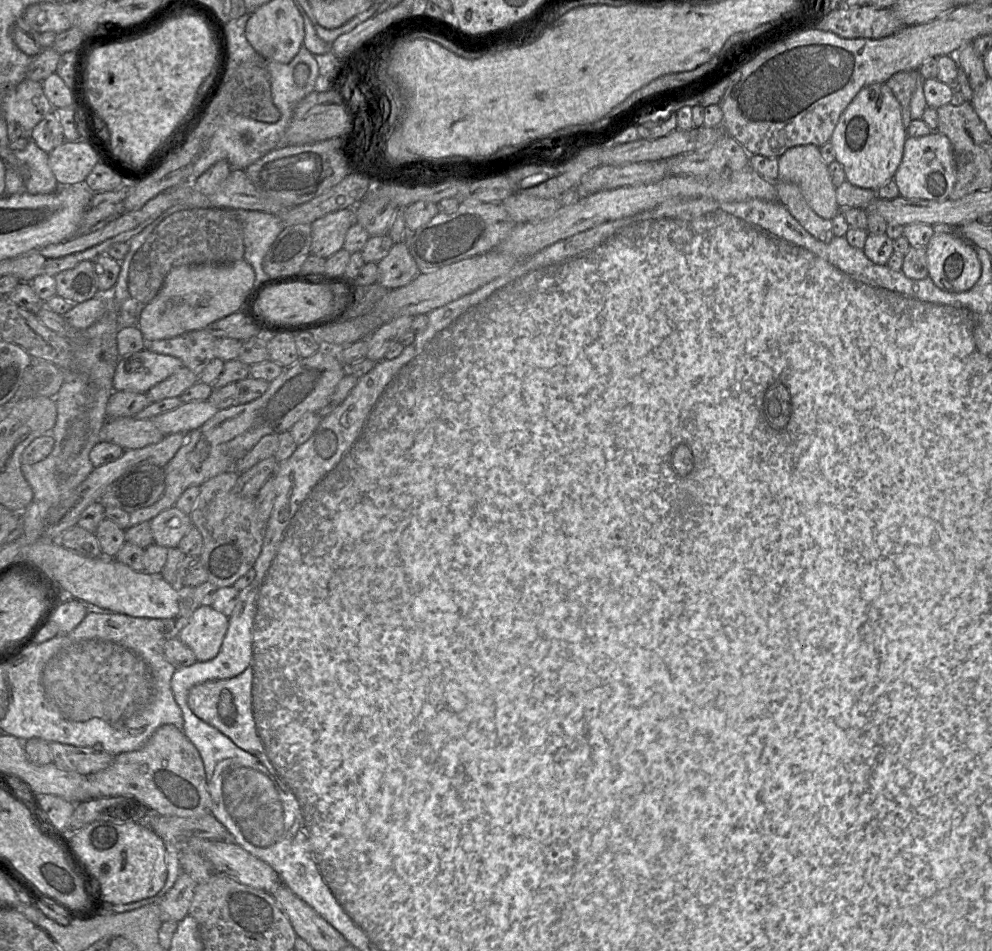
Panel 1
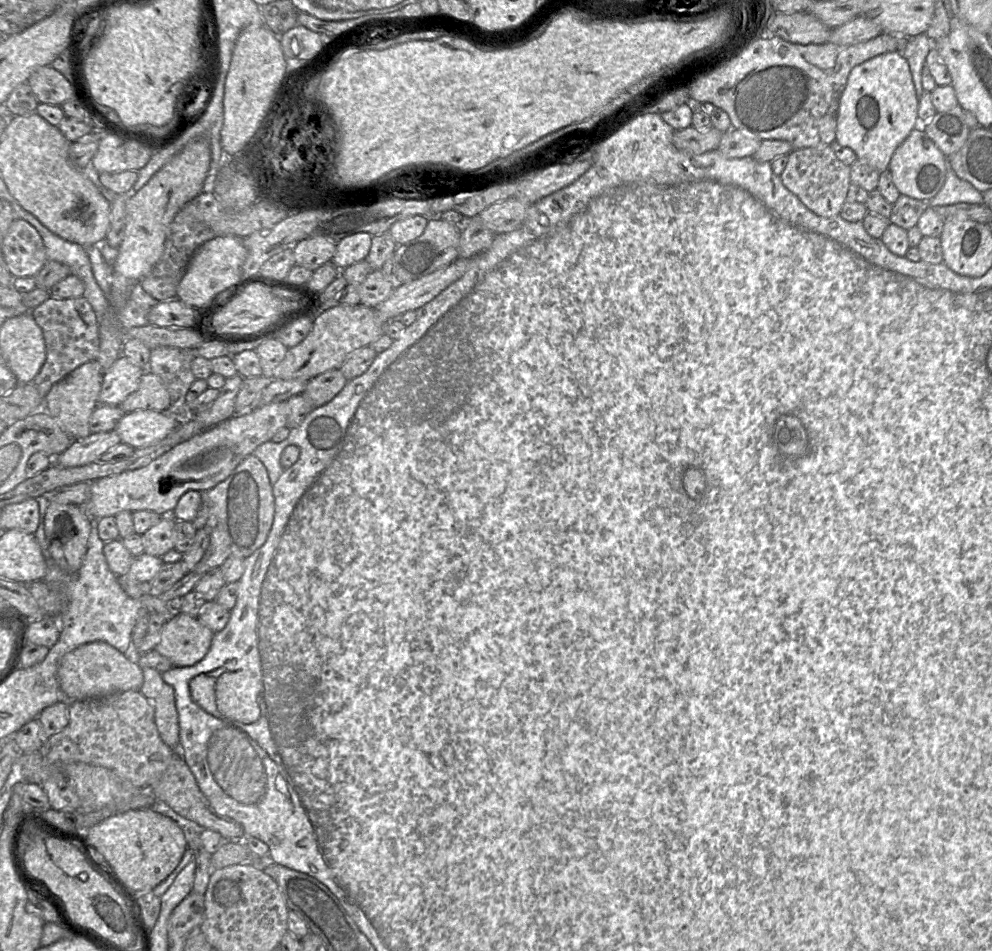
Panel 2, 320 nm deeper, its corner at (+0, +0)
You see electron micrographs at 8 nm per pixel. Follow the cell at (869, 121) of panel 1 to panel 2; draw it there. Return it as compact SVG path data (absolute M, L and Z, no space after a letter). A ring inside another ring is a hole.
M902 54L877 55L855 66L849 73L839 101L836 141L851 148L858 160L881 173L889 169L894 151L916 128L918 104L909 65Z

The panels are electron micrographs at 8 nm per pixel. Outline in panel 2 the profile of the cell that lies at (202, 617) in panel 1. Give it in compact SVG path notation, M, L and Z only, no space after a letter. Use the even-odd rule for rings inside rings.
M179 612L163 625L154 650L168 658L173 667L192 666L207 654L213 635L199 618Z

